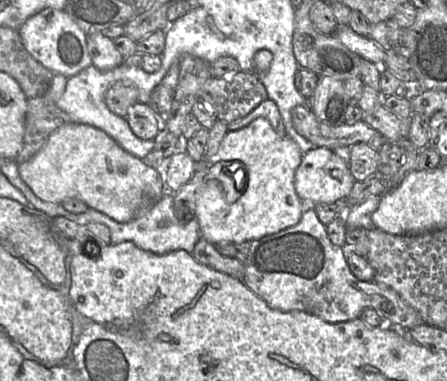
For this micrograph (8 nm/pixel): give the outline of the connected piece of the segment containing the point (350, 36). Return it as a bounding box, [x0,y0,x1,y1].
[334,25,386,68]

